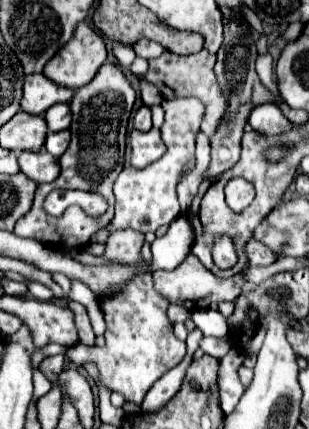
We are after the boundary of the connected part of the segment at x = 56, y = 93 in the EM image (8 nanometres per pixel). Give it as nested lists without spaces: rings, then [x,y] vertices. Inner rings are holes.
[[[42,73],[26,75],[22,111],[30,115],[42,115],[54,103],[68,103],[76,91],[52,83]]]

